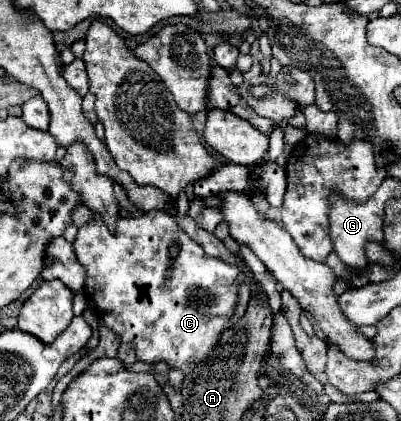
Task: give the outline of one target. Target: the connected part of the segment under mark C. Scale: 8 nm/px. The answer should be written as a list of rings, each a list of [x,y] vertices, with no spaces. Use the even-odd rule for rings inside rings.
[[[148,211],[148,213],[140,215],[138,219],[124,219],[124,217],[120,217],[120,219],[118,219],[118,231],[116,231],[116,233],[110,233],[110,231],[106,229],[102,217],[100,217],[100,215],[94,215],[94,221],[90,221],[90,223],[84,225],[84,227],[80,227],[78,237],[76,237],[76,243],[74,243],[74,251],[76,251],[76,255],[78,255],[78,261],[84,265],[86,273],[88,273],[88,275],[86,275],[86,287],[84,287],[84,293],[90,295],[90,297],[88,297],[88,303],[92,303],[92,305],[98,309],[100,319],[102,319],[114,333],[118,333],[124,343],[132,343],[132,345],[134,345],[136,355],[138,355],[140,361],[154,363],[156,359],[164,359],[172,369],[180,369],[182,373],[190,373],[190,371],[210,353],[210,349],[218,343],[220,333],[224,331],[224,325],[228,323],[228,319],[232,317],[232,313],[234,313],[234,309],[236,309],[236,301],[238,301],[238,289],[236,289],[238,267],[232,267],[232,265],[228,265],[228,263],[220,263],[220,259],[216,259],[216,257],[208,257],[208,255],[204,253],[204,249],[198,247],[198,243],[194,243],[194,241],[178,227],[178,223],[172,219],[172,215],[168,215],[168,213],[164,213],[164,211]],[[174,241],[180,243],[180,255],[174,259],[174,263],[170,263],[170,255],[168,255],[168,253],[170,253],[170,245],[172,245]]]

